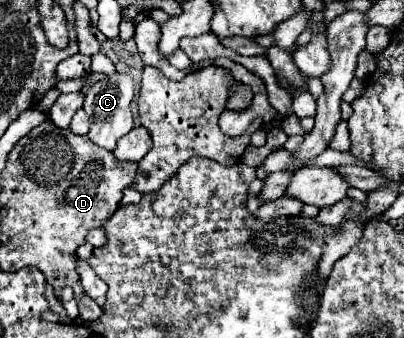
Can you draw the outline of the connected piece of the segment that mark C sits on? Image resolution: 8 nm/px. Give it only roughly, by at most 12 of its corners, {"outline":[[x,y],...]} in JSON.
{"outline":[[106,75],[86,91],[90,141],[114,151],[130,133],[134,81]]}

